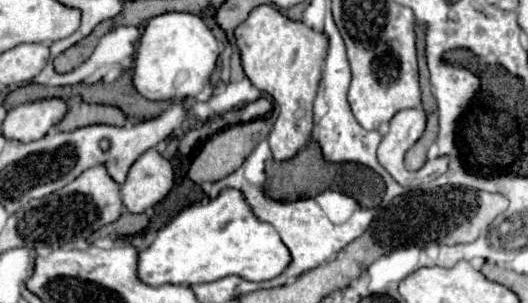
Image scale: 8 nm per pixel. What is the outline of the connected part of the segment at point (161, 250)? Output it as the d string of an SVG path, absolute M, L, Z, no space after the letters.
M226 187L206 205L194 203L186 207L158 231L150 247L140 251L138 277L152 287L164 283L196 285L228 275L240 275L248 281L266 281L278 277L288 261L288 249L284 249L276 229L252 213L242 191Z

